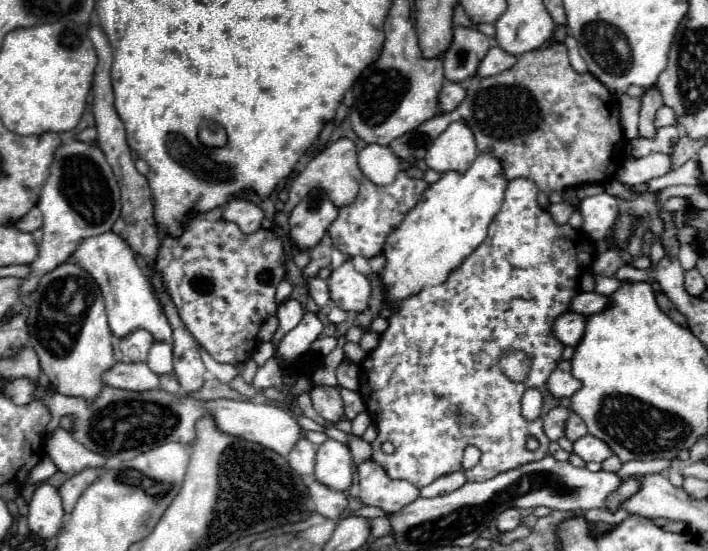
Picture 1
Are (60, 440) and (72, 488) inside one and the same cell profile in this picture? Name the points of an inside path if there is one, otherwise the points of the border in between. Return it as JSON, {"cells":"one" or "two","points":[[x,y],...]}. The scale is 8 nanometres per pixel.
{"cells":"two","points":[[67,477],[75,476],[76,474],[79,474],[82,470],[87,470],[88,468],[98,469],[99,471]]}

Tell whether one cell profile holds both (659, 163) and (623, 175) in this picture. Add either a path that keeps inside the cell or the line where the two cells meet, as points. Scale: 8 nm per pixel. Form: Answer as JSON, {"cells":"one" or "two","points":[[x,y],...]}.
{"cells":"one","points":[[641,167]]}

